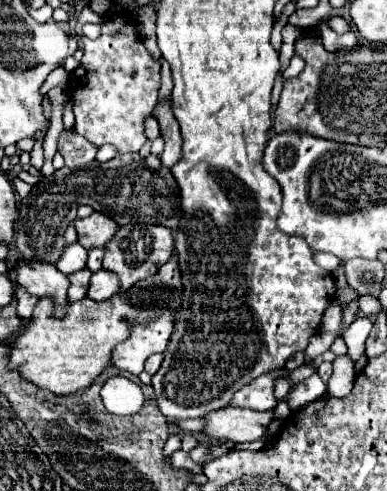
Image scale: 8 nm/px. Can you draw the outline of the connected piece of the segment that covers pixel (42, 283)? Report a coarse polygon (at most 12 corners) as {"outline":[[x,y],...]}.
{"outline":[[18,260],[18,284],[68,306],[68,276],[52,264]]}

